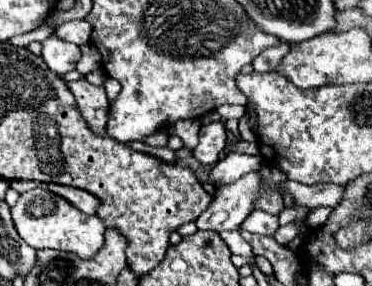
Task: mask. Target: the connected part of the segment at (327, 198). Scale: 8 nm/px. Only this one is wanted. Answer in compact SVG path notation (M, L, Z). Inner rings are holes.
M285 182L279 186L281 194L283 192L291 192L293 200L301 206L307 206L309 210L317 208L317 206L329 206L335 208L335 204L341 202L345 188L337 186L337 184L315 184L315 186L303 186L299 182Z

